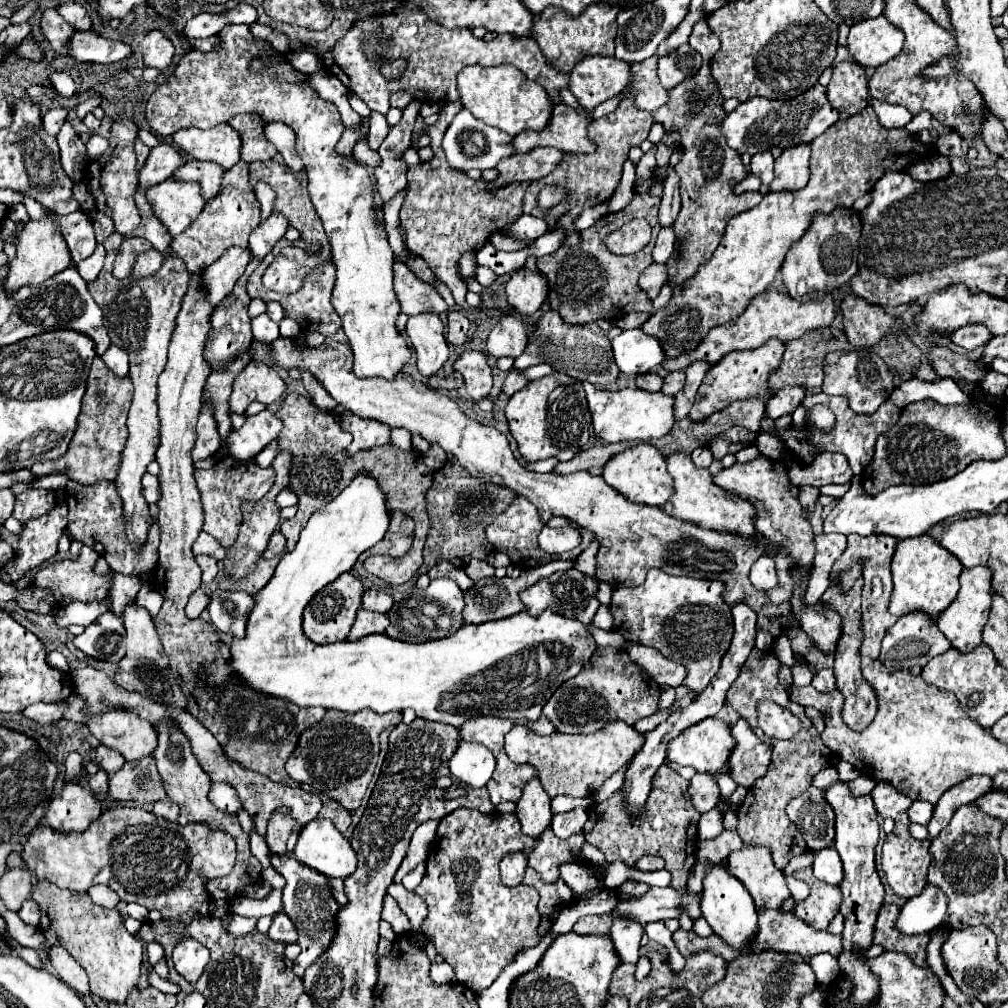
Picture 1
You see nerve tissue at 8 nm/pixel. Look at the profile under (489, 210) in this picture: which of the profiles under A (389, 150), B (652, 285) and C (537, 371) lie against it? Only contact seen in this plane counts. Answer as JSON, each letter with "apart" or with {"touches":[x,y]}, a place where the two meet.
{"A":{"touches":[406,176]},"B":"apart","C":"apart"}

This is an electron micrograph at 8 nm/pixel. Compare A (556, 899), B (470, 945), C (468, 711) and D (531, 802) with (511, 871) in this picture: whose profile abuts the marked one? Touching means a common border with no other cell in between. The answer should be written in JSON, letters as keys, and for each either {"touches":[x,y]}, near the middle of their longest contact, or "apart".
{"A":{"touches":[524,874]},"B":{"touches":[499,869]},"C":"apart","D":"apart"}

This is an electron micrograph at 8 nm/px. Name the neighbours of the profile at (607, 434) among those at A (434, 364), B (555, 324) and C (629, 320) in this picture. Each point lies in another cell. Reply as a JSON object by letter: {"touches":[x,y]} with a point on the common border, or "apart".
{"A":"apart","B":{"touches":[595,385]},"C":"apart"}

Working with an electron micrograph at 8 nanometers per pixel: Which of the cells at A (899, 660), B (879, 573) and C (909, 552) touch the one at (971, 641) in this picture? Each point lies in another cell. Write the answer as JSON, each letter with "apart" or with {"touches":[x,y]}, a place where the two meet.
{"A":{"touches":[942,633]},"B":"apart","C":{"touches":[956,594]}}

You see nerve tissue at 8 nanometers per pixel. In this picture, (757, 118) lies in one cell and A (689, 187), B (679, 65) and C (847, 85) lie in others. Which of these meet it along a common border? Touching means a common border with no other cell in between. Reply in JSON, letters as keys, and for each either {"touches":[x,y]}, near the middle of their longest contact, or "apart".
{"A":{"touches":[725,139]},"B":"apart","C":{"touches":[830,102]}}

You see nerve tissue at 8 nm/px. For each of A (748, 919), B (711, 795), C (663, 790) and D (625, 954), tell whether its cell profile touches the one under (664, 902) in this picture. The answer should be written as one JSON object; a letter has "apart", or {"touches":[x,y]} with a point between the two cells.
{"A":{"touches":[700,904]},"B":"apart","C":{"touches":[676,889]},"D":{"touches":[630,918]}}

